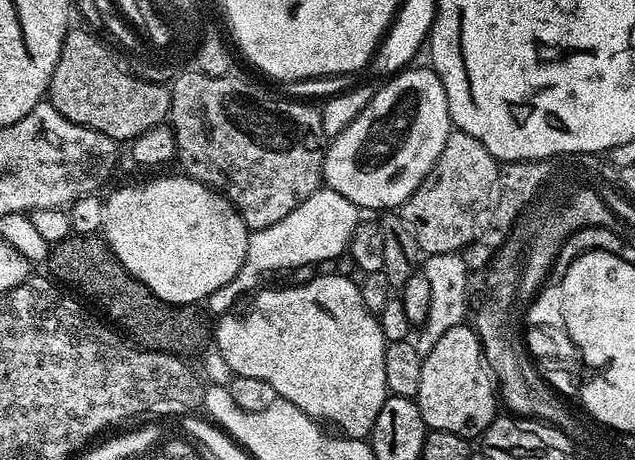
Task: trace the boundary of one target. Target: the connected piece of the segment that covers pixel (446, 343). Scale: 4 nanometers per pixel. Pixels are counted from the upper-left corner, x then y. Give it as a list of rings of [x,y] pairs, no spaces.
[[[468,323],[447,330],[447,334],[443,334],[439,342],[435,342],[433,349],[424,353],[421,365],[423,374],[419,378],[419,390],[415,399],[423,414],[426,429],[451,431],[466,438],[480,437],[499,414],[499,400],[495,395],[493,374],[489,370],[489,365],[485,363],[485,352],[481,349],[481,340],[477,337],[476,331]]]

